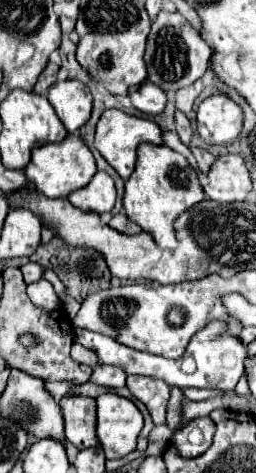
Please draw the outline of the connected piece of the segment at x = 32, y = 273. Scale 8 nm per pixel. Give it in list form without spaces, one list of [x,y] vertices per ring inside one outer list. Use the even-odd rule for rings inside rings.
[[[27,263],[21,267],[23,271],[23,277],[27,283],[33,283],[33,281],[39,281],[43,277],[43,267],[37,265],[37,263]]]

